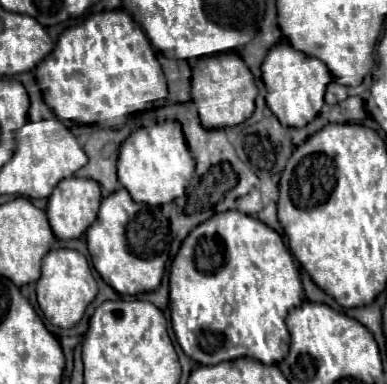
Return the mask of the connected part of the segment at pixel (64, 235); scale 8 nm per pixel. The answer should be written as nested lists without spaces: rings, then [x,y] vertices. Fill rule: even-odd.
[[[83,178],[61,180],[53,190],[53,194],[49,196],[49,204],[47,204],[47,220],[53,234],[59,240],[81,238],[91,226],[91,222],[95,222],[99,204],[101,204],[101,186],[95,180],[83,180]]]

